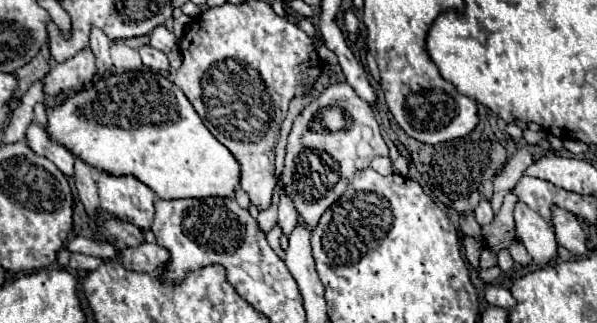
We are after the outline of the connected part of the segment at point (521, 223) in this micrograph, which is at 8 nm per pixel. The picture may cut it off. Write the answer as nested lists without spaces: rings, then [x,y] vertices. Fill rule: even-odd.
[[[517,202],[515,206],[515,228],[517,238],[523,242],[535,264],[549,264],[557,258],[559,244],[553,228],[523,202]]]

